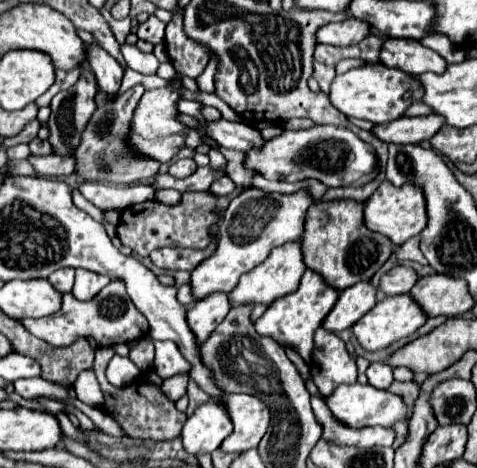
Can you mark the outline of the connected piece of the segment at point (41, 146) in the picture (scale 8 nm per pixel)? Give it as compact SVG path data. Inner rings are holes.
M34 137L28 145L30 145L30 153L34 153L34 155L48 155L48 153L52 153L50 151L50 143L42 141L38 137Z

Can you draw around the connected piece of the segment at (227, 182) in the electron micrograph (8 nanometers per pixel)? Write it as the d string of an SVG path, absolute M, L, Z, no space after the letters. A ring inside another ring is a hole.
M222 177L220 181L214 181L212 187L210 187L210 191L216 193L216 195L230 195L234 189L236 189L236 185L230 177Z

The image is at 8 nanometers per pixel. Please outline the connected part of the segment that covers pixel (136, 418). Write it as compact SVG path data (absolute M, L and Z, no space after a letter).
M98 347L96 349L96 359L94 359L94 371L96 377L100 381L102 393L104 393L104 405L102 411L108 413L126 435L130 437L142 437L142 439L174 439L180 435L180 429L186 421L186 413L176 409L176 403L172 399L166 397L166 393L162 391L160 385L150 383L146 377L124 385L124 387L116 387L106 379L106 365L108 361L114 357L112 347Z

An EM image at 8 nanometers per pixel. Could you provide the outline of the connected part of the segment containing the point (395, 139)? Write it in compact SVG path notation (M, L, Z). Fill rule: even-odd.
M438 113L426 117L400 117L384 125L376 125L372 133L386 143L420 143L430 139L444 125L444 117Z

